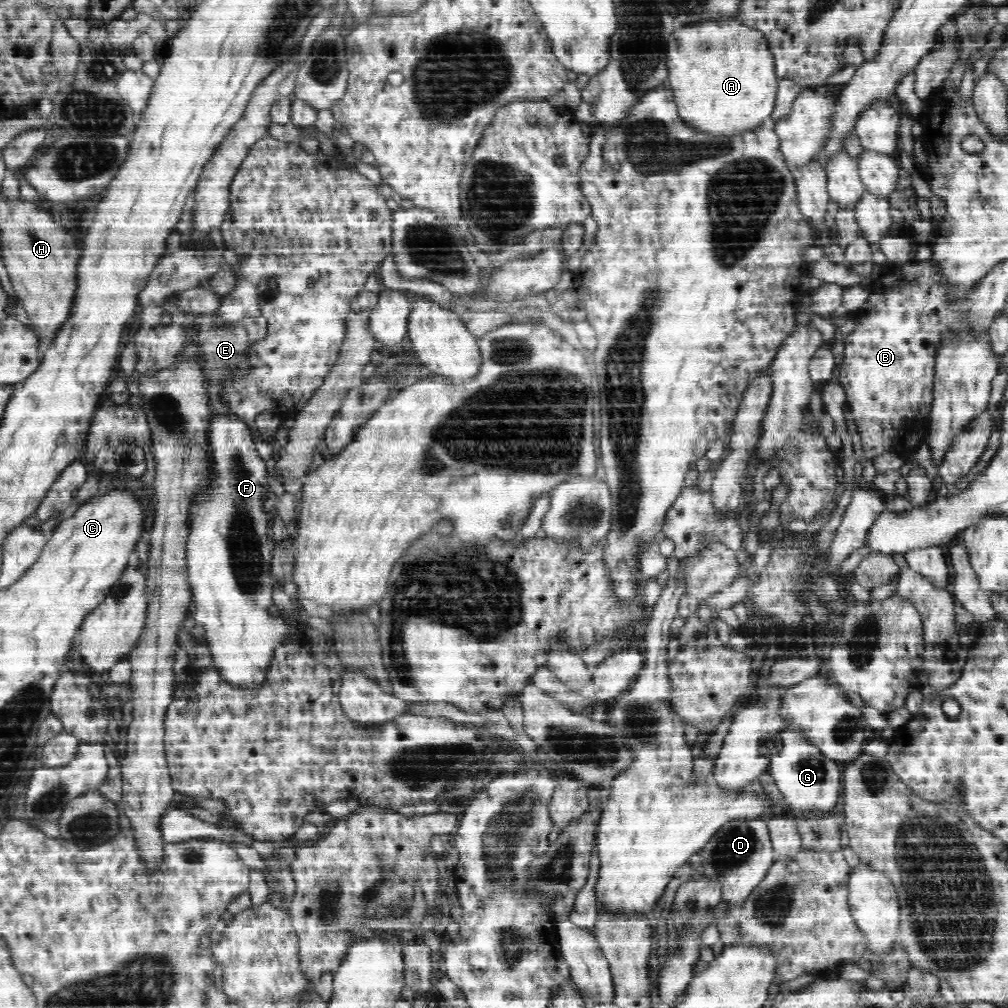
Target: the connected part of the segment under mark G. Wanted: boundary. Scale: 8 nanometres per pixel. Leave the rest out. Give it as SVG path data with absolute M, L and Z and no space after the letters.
M786 728L780 734L782 750L772 756L770 772L772 778L782 793L785 802L790 802L796 810L832 810L840 798L840 768L834 760L824 760L818 747L808 744L806 736L798 732L798 728Z

